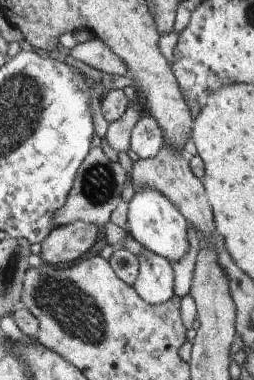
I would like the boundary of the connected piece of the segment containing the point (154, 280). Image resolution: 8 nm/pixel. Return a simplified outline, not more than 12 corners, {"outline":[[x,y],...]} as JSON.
{"outline":[[145,249],[138,254],[133,284],[148,304],[175,295],[167,258]]}

